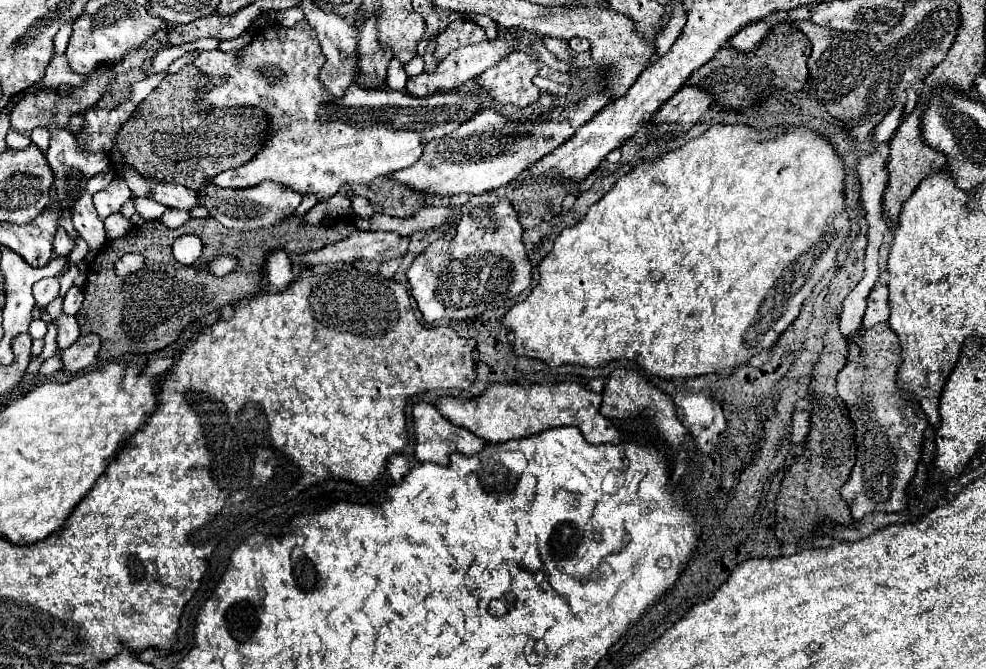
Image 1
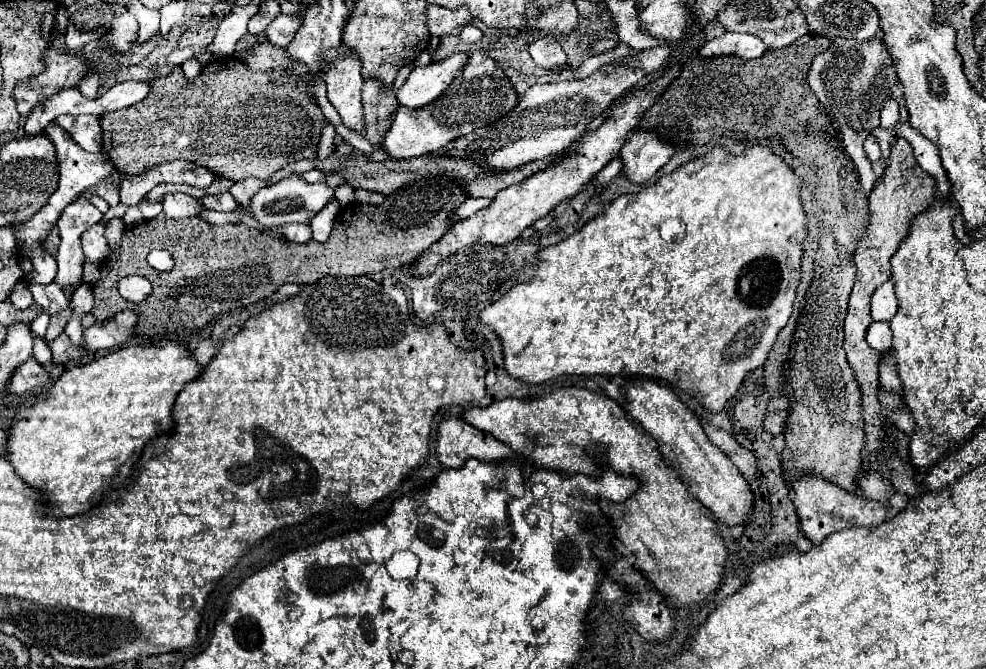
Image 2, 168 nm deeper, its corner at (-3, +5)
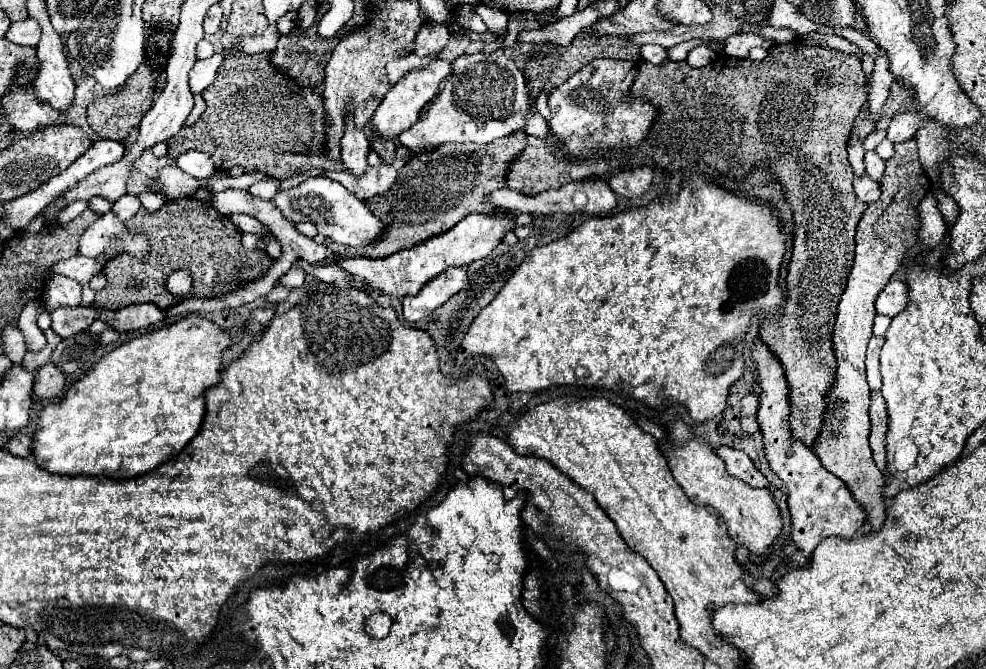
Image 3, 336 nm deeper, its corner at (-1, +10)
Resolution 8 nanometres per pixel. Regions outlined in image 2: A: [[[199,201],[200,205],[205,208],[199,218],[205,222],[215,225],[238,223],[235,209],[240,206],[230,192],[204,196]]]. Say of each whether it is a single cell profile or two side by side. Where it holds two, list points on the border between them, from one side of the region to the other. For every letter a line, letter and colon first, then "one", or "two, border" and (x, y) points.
A: two, border (204, 209), (223, 212), (234, 211)

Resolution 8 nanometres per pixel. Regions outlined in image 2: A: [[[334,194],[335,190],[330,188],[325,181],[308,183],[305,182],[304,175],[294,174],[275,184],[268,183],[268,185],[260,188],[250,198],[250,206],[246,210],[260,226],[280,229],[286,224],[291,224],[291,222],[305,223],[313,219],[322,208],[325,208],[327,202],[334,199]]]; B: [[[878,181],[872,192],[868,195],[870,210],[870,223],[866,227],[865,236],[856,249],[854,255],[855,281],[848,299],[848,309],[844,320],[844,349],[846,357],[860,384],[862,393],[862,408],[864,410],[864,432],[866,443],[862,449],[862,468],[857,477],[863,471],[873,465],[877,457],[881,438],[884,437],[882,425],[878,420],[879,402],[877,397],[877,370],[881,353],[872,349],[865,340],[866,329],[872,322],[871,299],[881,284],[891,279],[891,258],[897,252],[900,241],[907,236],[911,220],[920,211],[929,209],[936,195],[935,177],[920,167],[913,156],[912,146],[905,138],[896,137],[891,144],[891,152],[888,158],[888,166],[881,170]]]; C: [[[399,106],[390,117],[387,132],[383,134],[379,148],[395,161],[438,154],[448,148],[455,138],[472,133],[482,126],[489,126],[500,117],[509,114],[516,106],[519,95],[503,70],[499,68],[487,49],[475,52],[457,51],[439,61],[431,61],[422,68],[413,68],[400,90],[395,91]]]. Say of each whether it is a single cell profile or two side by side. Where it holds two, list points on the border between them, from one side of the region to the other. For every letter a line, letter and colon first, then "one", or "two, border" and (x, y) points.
A: one
B: one
C: two, border (471, 53), (462, 72), (432, 101), (420, 108), (399, 105)

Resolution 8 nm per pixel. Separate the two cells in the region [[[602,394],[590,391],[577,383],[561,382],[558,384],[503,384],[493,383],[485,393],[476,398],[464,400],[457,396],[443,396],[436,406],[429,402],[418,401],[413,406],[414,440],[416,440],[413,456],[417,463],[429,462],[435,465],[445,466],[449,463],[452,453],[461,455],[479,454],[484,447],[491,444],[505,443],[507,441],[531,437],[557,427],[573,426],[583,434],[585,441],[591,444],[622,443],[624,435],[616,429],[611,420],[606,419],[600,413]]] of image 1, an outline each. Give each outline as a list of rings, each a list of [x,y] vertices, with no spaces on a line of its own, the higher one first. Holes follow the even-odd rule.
[[[493,383],[485,393],[476,398],[464,400],[457,396],[443,396],[436,409],[450,423],[468,429],[487,444],[531,437],[557,427],[573,426],[591,444],[622,443],[624,435],[616,429],[611,420],[600,413],[602,394],[590,391],[577,383],[558,384],[503,384]]]
[[[418,401],[413,406],[413,428],[414,440],[416,440],[415,451],[413,456],[416,458],[417,463],[429,462],[435,465],[445,466],[449,463],[449,456],[452,453],[459,453],[461,455],[475,455],[479,454],[482,449],[487,445],[485,440],[471,433],[464,427],[459,427],[450,423],[439,411],[436,406],[429,402]]]

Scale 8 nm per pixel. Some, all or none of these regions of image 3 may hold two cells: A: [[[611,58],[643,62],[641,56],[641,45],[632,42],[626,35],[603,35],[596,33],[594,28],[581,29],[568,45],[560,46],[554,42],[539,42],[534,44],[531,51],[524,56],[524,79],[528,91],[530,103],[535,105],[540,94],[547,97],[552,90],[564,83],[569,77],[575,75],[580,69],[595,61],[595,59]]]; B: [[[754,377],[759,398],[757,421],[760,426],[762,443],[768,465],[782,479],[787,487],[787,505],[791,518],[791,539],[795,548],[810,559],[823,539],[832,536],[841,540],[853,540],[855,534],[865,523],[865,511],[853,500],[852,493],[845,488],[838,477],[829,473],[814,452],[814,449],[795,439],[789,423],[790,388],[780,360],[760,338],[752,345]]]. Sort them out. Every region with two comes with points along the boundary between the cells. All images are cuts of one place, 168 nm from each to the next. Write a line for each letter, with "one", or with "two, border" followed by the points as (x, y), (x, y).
A: one
B: one

